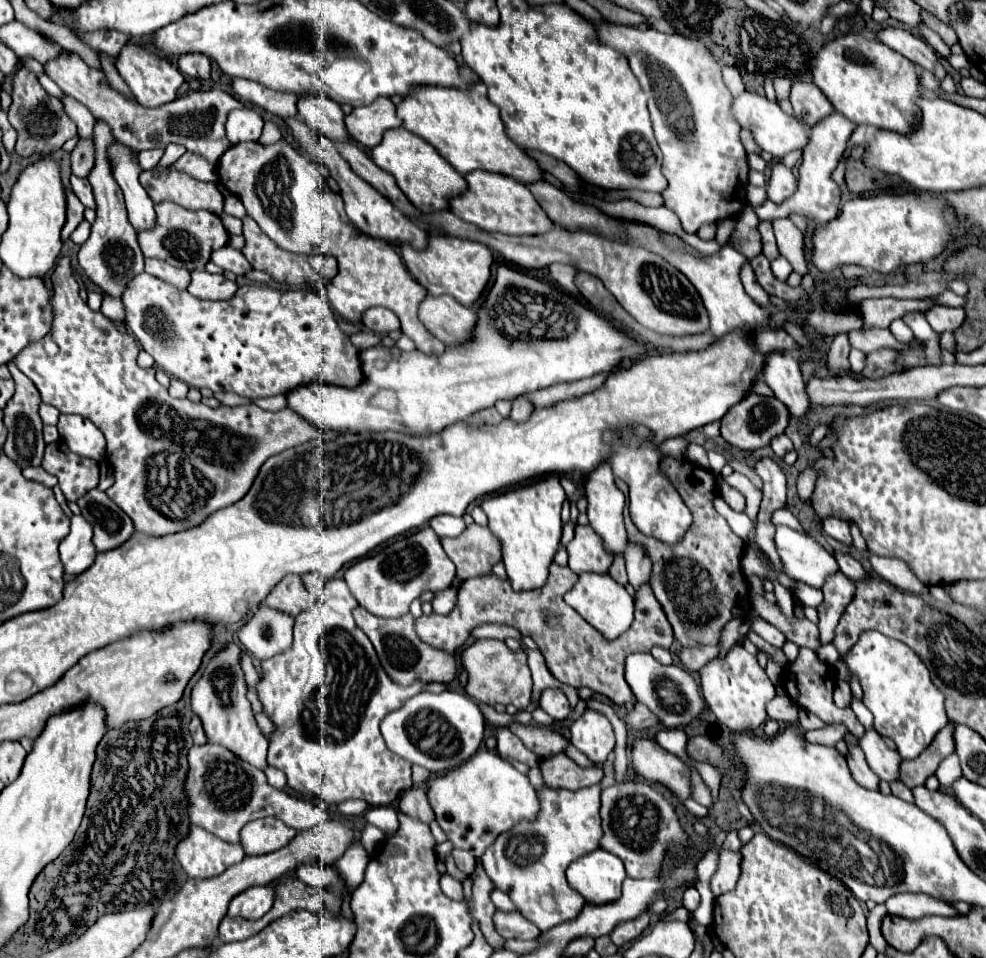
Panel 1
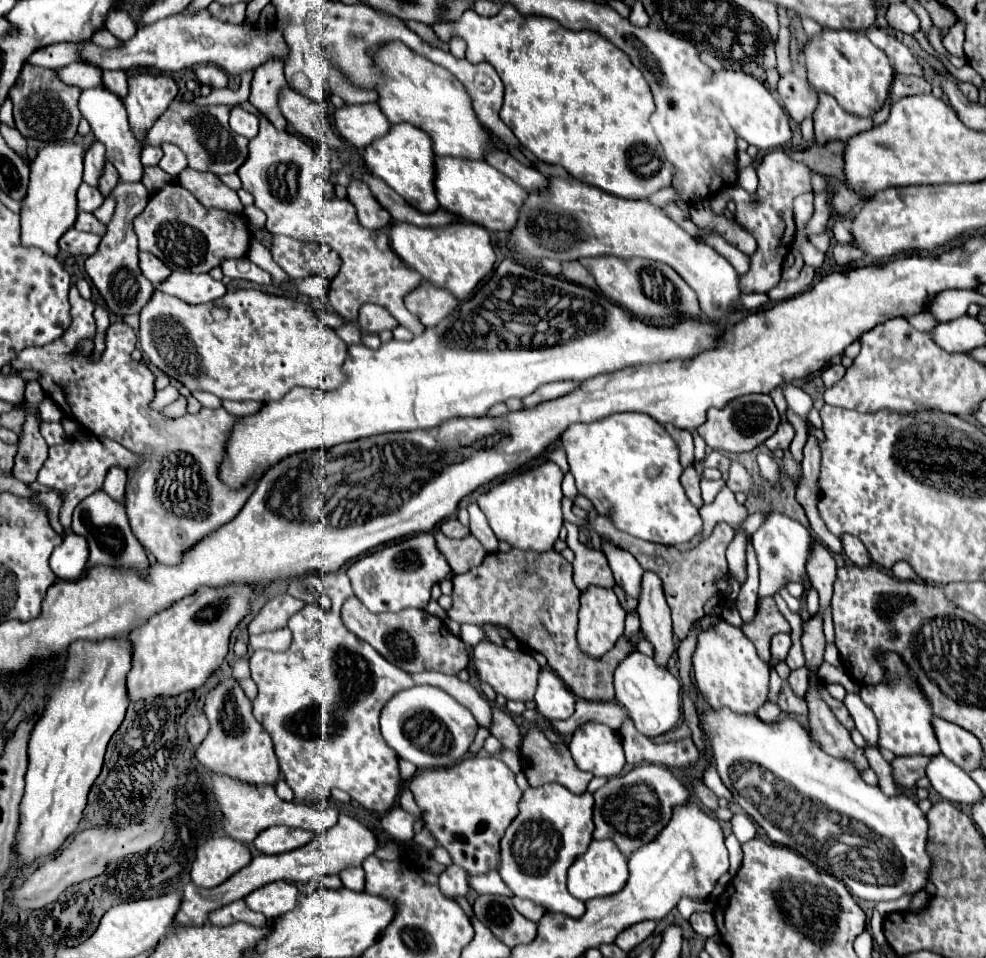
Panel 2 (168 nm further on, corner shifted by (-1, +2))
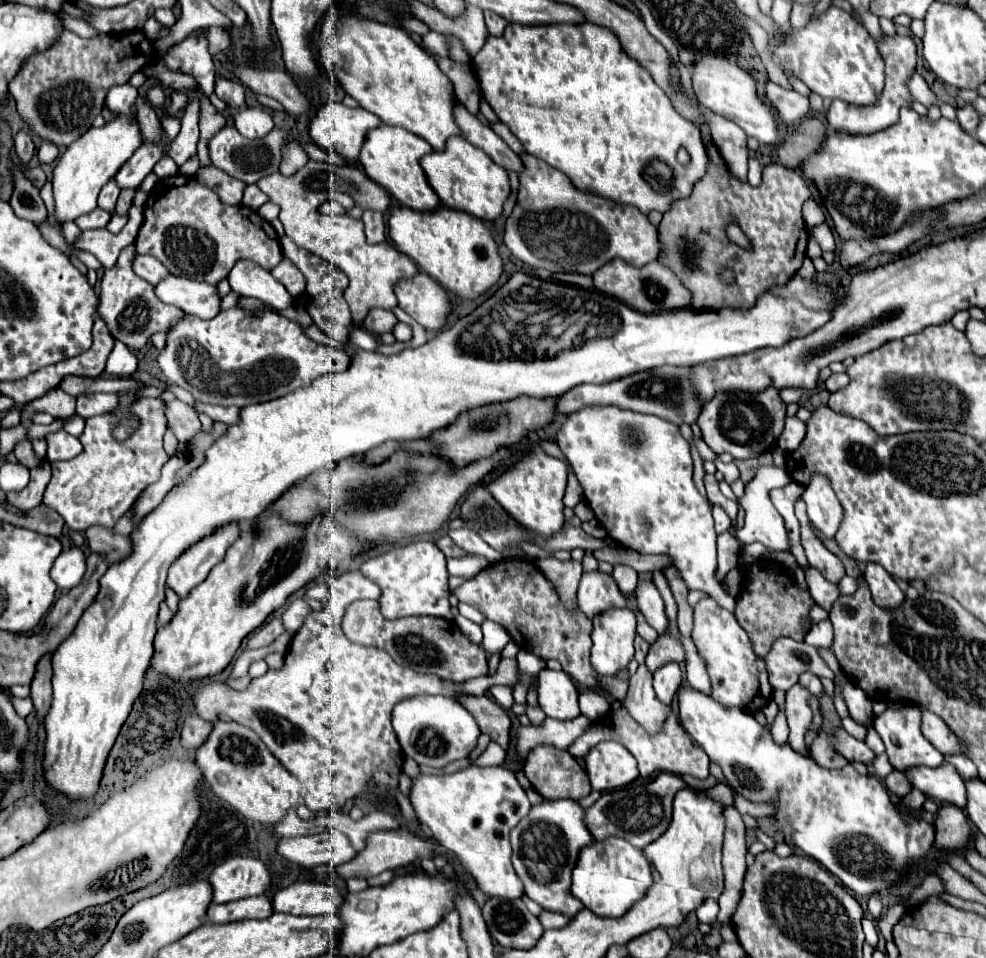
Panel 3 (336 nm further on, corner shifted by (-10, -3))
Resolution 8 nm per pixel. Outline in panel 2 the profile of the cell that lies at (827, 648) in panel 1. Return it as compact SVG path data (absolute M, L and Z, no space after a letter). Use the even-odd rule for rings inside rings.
M801 668L801 670L791 670L789 678L787 678L791 690L795 696L803 698L805 696L805 688L807 688L807 672Z

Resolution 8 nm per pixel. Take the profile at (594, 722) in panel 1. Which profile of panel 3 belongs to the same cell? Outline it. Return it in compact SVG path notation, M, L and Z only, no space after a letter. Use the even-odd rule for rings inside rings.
M602 741L584 757L586 773L596 791L626 785L638 777L636 759L618 741Z

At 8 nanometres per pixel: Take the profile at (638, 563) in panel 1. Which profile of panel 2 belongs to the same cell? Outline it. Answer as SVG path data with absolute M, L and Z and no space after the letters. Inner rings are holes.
M645 572L641 580L641 600L639 600L639 620L645 638L653 644L653 660L657 666L665 668L675 646L671 630L671 610L665 602L661 580L653 572Z

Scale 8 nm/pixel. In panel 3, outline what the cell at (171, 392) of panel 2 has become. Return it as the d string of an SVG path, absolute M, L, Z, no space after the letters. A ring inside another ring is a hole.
M148 397L136 401L132 409L140 415L140 427L130 439L120 443L112 437L112 427L116 425L114 413L90 417L80 435L84 451L74 459L52 463L52 479L44 491L44 505L58 511L72 531L84 533L90 525L114 527L136 497L160 479L160 471L168 461L162 447L162 437L166 433L166 401Z

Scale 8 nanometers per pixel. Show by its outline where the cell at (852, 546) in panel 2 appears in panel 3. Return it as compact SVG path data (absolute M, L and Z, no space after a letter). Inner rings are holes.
M868 563L864 569L864 579L872 591L872 599L880 607L898 607L904 601L904 593L892 579L892 575L878 563Z

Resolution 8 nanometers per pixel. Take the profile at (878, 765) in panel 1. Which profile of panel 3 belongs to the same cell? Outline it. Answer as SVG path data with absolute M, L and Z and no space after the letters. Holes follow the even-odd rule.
M846 681L842 685L842 697L848 705L850 717L860 723L860 725L868 725L874 719L874 711L872 711L872 701L866 697L866 693L862 693L862 689L858 689L854 683Z

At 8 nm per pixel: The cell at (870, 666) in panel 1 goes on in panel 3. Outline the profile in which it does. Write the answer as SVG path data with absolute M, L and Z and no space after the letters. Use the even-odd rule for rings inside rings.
M900 707L900 709L884 709L880 715L874 717L874 729L878 731L878 735L882 737L884 745L886 745L886 753L890 757L890 763L894 769L906 771L914 765L928 765L928 767L938 767L944 763L944 755L934 749L934 745L930 745L930 741L926 741L926 737L922 735L922 713L918 707Z

